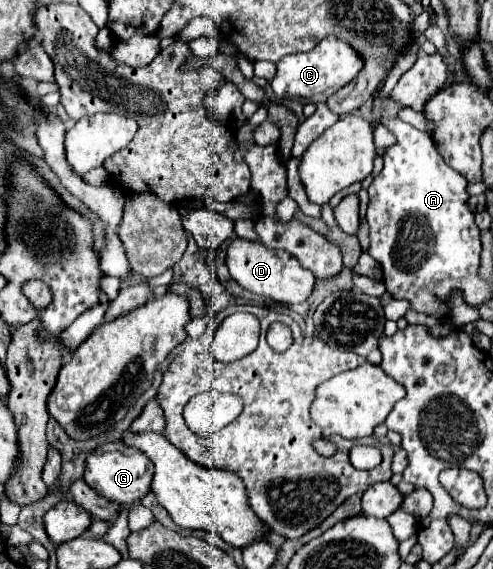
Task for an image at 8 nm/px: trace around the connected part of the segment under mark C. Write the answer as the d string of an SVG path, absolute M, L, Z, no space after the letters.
M326 37L308 53L292 53L276 63L276 75L270 81L278 97L290 97L302 103L324 103L332 93L348 85L364 67L362 57L346 41L338 37Z

